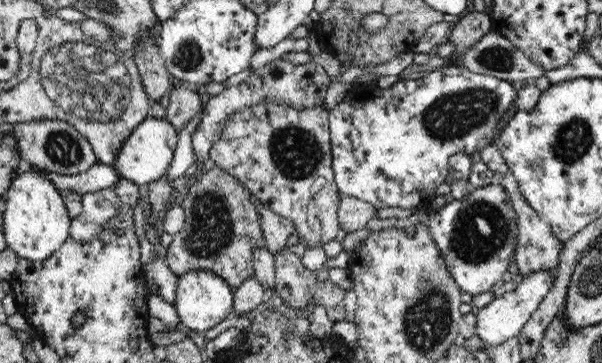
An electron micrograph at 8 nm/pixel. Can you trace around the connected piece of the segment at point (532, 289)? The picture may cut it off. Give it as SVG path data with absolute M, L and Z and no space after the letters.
M559 266L551 271L540 271L529 274L511 292L493 299L487 306L479 309L477 317L477 336L483 340L485 346L497 346L507 342L513 336L520 334L523 325L531 318L537 307L543 302L547 293L551 290L559 272Z

